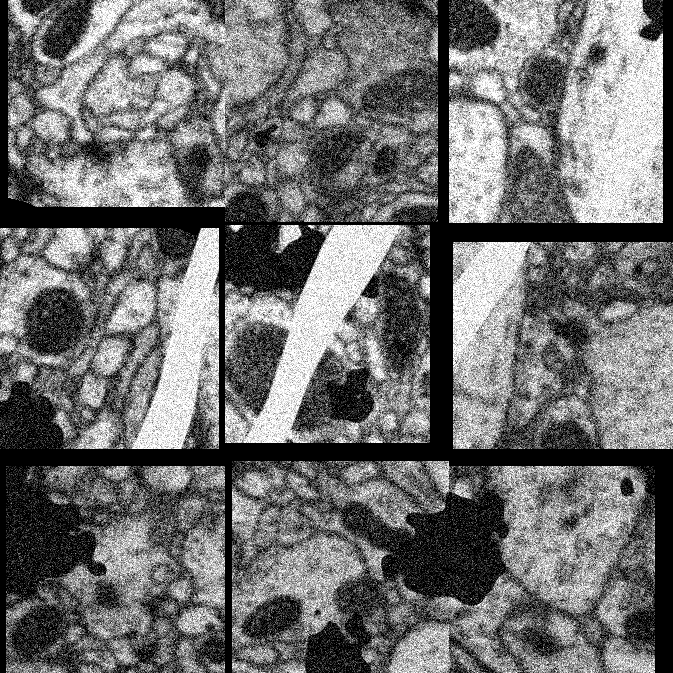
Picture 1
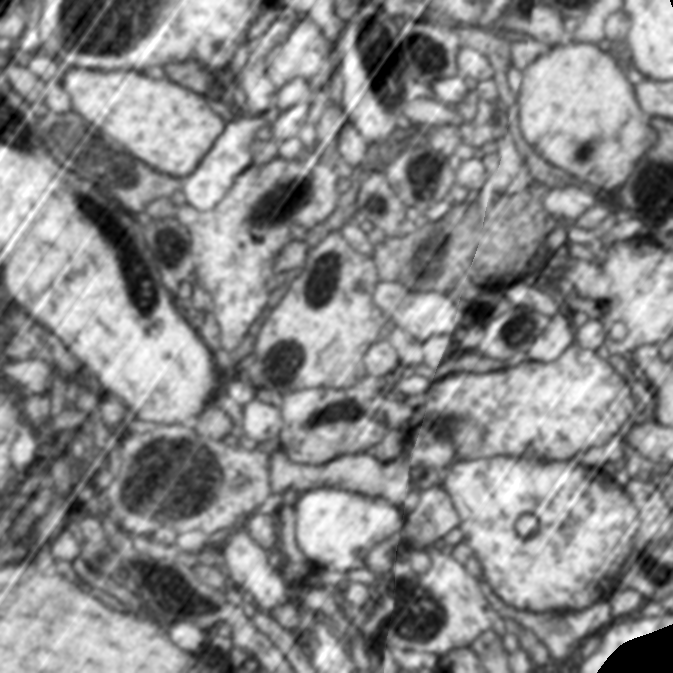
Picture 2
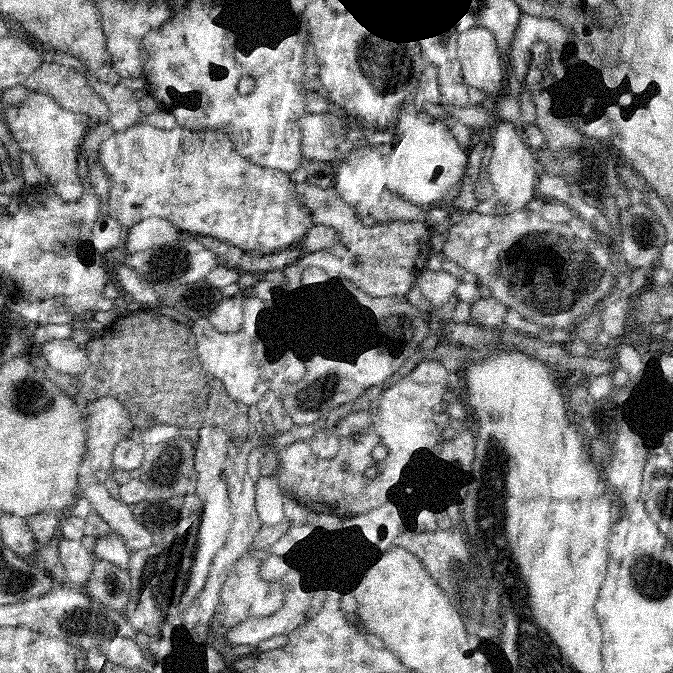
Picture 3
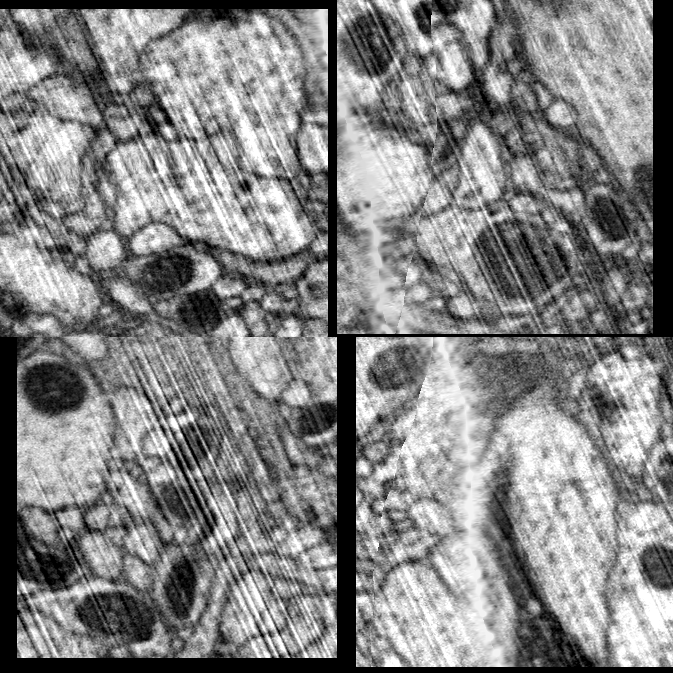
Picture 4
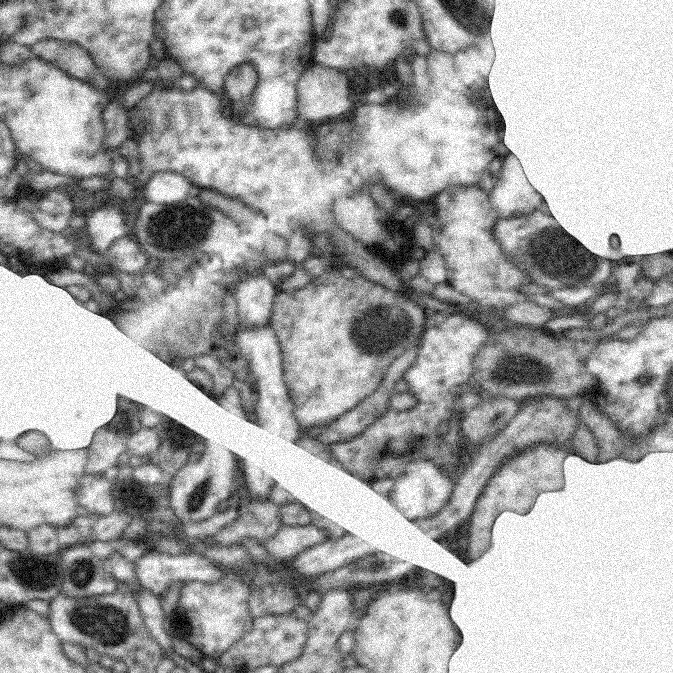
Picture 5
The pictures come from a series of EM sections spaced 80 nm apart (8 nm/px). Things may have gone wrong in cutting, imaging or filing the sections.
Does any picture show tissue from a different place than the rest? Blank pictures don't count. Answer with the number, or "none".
none

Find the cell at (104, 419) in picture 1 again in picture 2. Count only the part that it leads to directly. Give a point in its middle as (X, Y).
(247, 564)

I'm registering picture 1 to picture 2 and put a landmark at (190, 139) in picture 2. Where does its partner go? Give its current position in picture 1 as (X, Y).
(457, 126)

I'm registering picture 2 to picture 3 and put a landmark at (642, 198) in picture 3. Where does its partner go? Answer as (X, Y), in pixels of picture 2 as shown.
(117, 590)

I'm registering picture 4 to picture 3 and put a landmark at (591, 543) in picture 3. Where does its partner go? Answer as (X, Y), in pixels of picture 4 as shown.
(600, 531)

